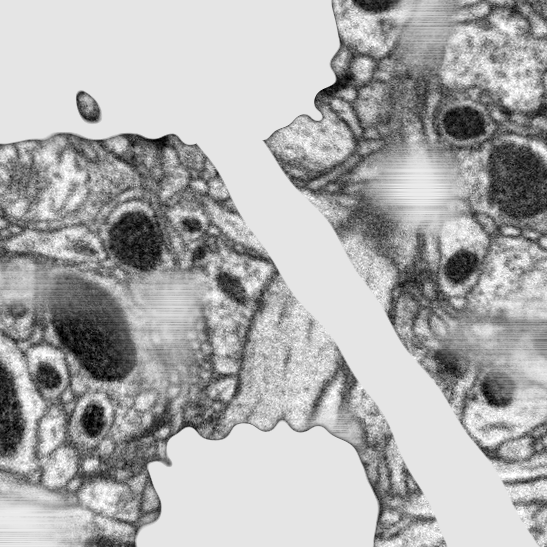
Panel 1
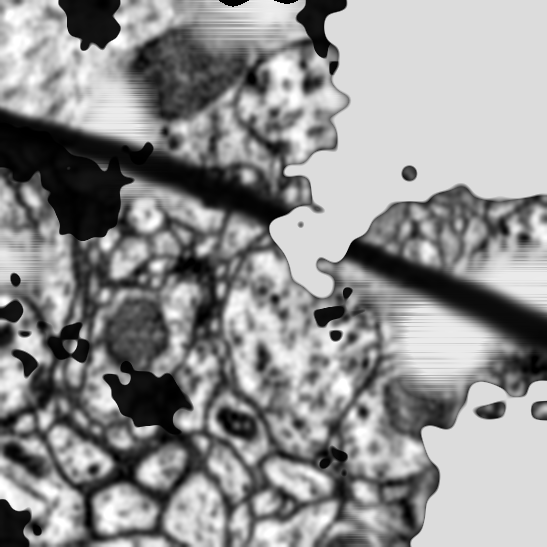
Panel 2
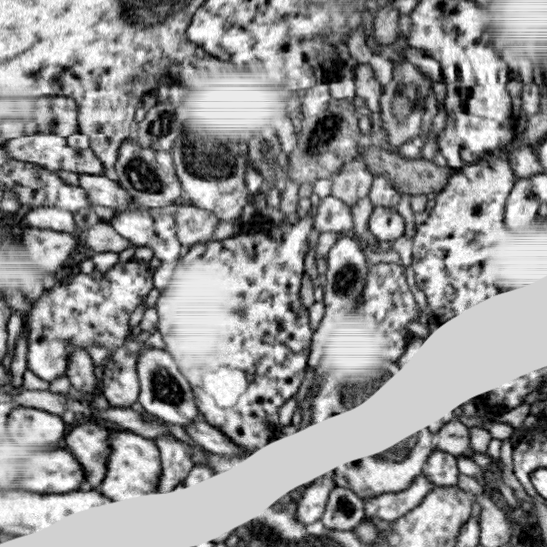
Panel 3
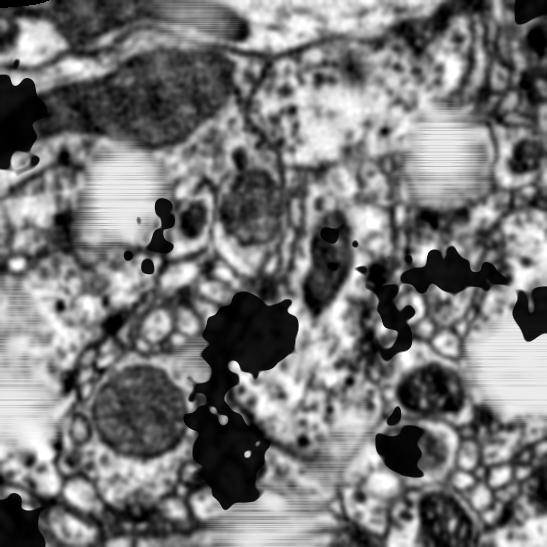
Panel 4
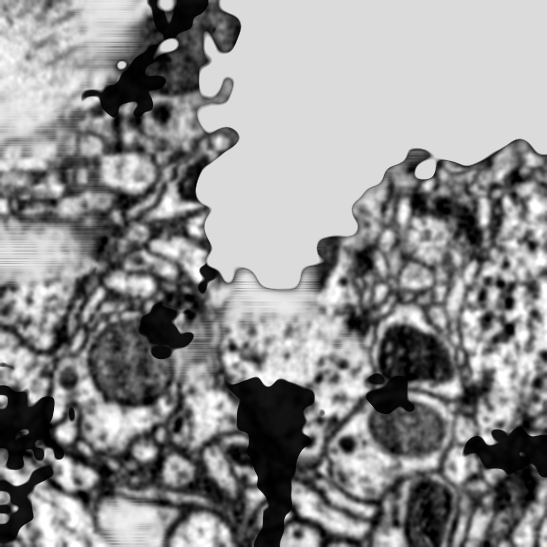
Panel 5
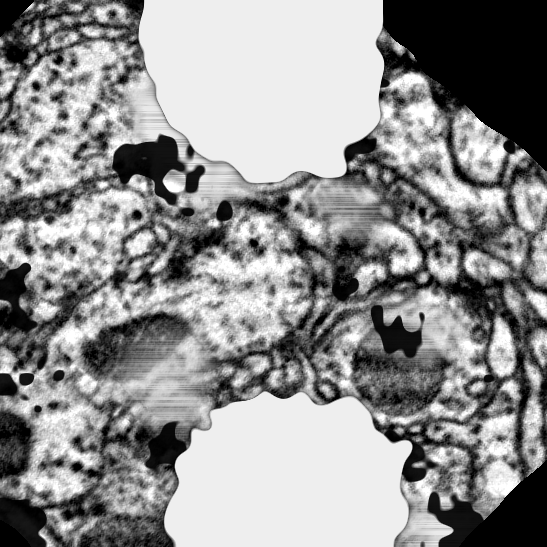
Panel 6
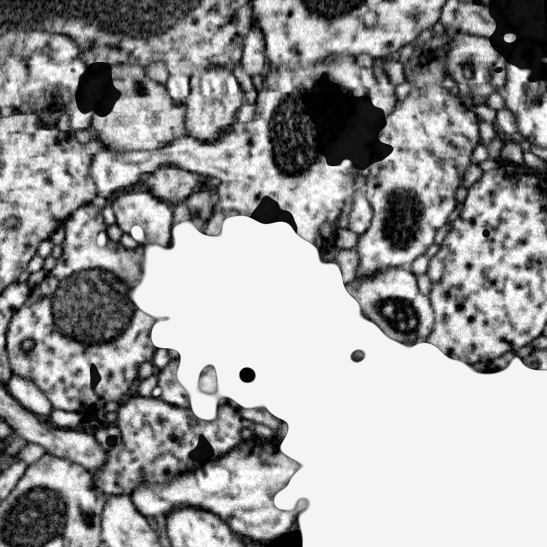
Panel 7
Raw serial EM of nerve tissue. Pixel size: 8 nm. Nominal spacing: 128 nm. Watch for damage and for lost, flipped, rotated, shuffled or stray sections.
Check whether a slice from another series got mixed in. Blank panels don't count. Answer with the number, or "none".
1

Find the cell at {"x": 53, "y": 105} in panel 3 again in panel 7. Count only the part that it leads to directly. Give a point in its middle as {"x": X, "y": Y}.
{"x": 136, "y": 115}

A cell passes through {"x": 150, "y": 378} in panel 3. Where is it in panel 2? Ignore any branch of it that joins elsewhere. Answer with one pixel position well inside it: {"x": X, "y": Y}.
{"x": 227, "y": 418}

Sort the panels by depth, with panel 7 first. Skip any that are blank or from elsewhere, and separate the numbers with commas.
7, 6, 4, 5, 2, 3

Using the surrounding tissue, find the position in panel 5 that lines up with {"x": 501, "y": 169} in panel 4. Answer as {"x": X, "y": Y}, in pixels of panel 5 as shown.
{"x": 512, "y": 150}

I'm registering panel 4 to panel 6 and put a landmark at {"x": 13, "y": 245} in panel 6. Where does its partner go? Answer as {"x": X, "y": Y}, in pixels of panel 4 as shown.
{"x": 492, "y": 214}

